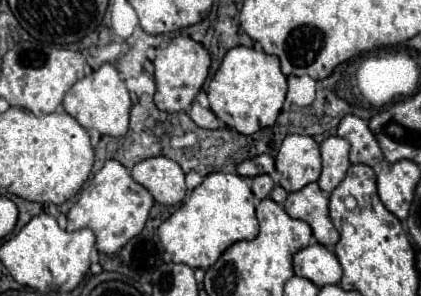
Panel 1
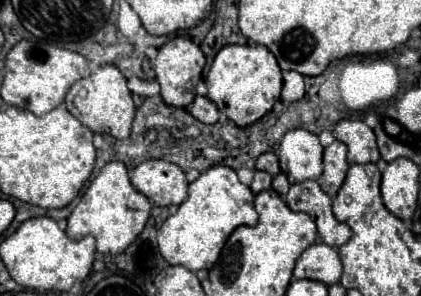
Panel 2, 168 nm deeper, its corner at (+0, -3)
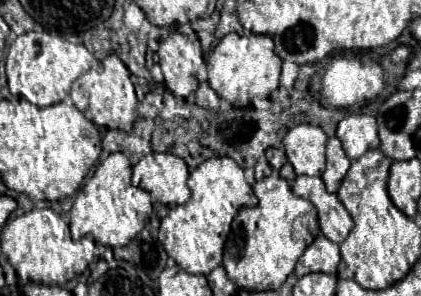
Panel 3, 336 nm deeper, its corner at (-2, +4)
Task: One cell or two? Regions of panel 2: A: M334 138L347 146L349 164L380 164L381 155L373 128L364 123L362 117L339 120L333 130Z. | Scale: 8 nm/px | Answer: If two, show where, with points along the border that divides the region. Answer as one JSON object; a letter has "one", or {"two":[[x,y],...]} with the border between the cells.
{"A":"one"}

